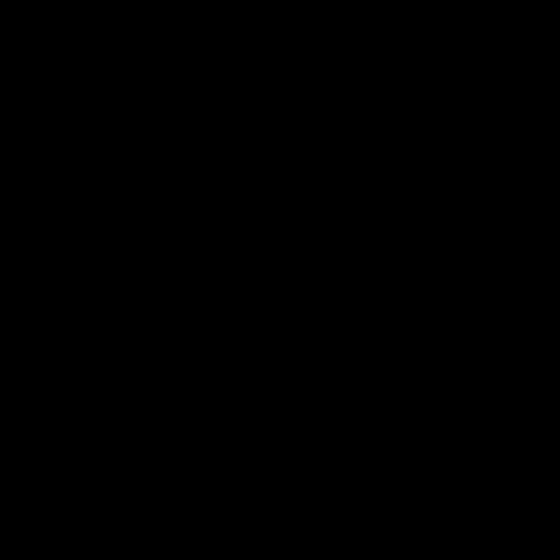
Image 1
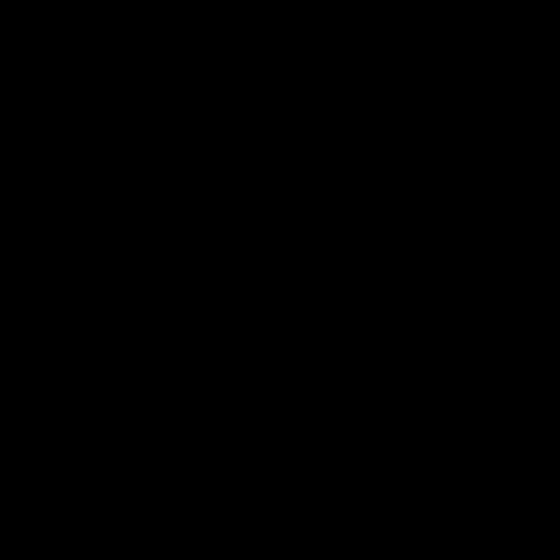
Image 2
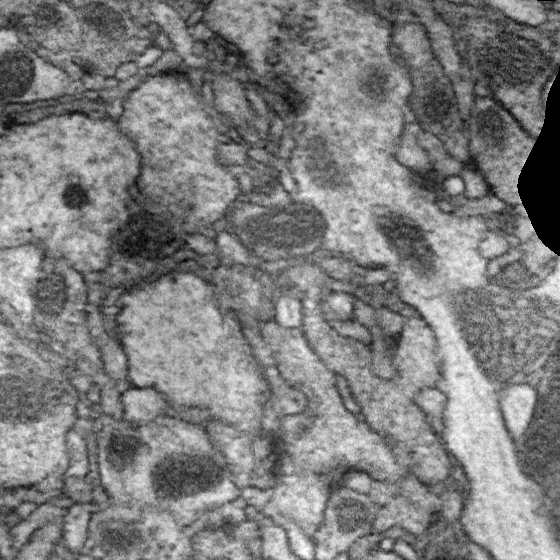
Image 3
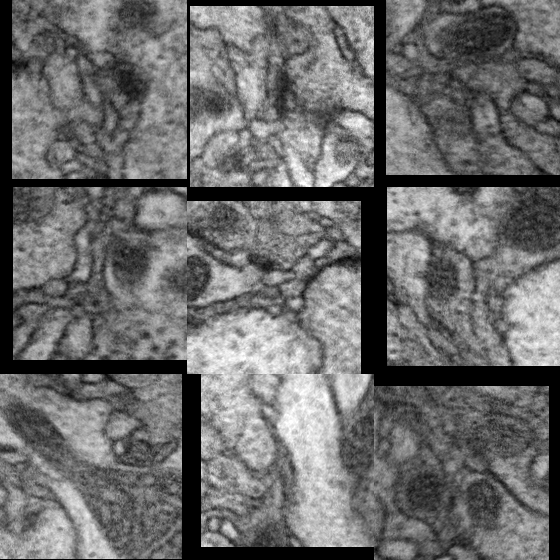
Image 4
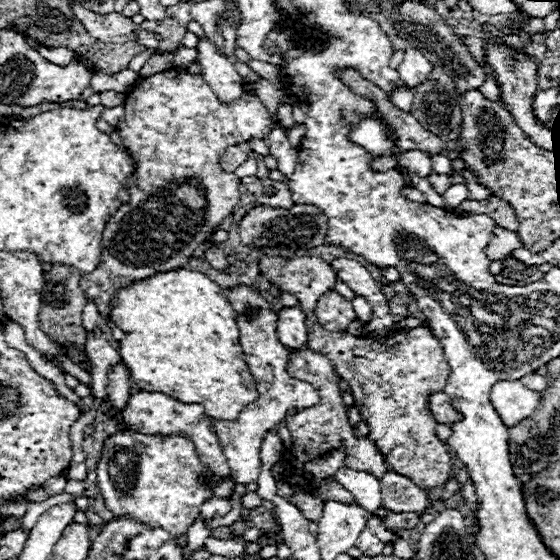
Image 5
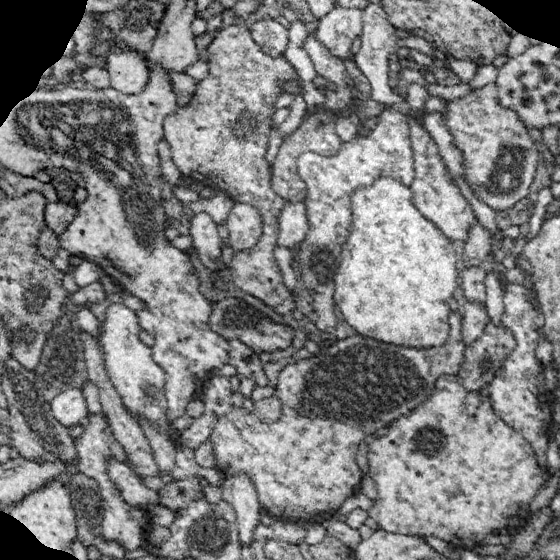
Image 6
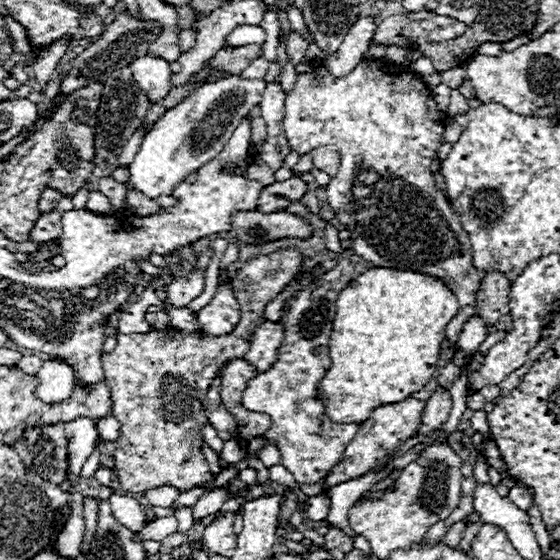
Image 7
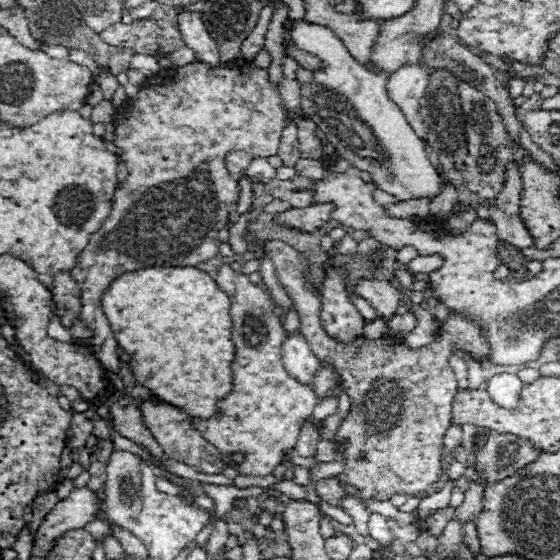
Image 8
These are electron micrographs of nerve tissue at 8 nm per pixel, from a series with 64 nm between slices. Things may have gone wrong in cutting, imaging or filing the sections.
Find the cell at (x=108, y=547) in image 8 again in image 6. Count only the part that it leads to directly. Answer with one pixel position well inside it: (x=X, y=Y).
(x=549, y=134)

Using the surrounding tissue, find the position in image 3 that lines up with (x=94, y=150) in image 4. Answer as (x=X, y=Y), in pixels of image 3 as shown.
(x=264, y=155)

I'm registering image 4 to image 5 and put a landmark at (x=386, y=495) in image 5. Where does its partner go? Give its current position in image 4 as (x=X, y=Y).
(x=213, y=475)

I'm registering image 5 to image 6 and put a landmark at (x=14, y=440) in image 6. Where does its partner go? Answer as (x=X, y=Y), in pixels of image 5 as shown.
(x=447, y=19)

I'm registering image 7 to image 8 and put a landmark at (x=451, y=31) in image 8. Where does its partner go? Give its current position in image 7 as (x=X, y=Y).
(x=112, y=26)

